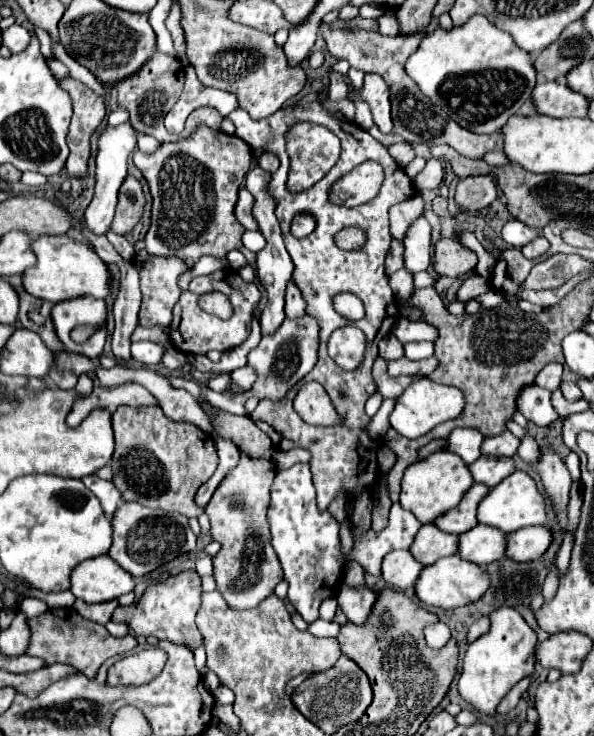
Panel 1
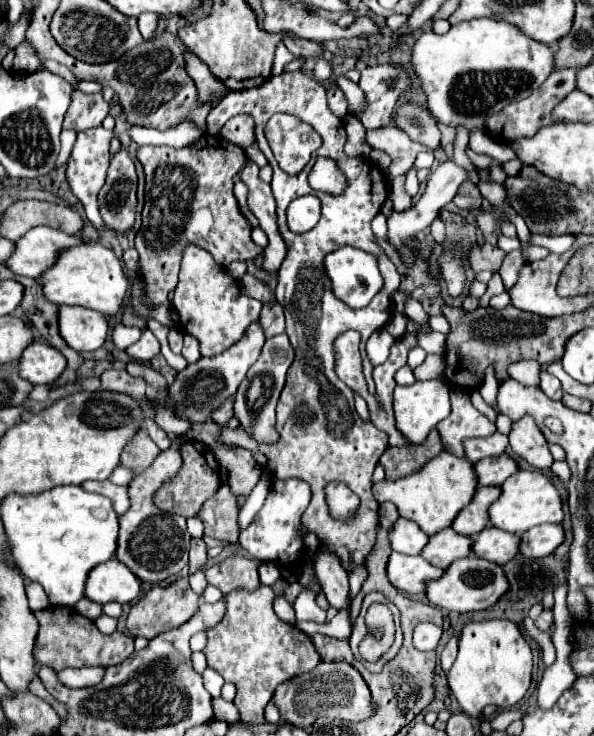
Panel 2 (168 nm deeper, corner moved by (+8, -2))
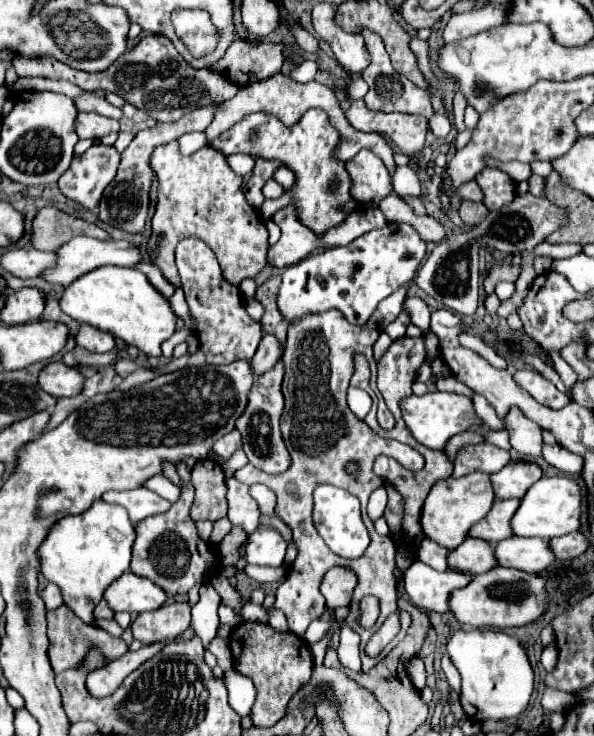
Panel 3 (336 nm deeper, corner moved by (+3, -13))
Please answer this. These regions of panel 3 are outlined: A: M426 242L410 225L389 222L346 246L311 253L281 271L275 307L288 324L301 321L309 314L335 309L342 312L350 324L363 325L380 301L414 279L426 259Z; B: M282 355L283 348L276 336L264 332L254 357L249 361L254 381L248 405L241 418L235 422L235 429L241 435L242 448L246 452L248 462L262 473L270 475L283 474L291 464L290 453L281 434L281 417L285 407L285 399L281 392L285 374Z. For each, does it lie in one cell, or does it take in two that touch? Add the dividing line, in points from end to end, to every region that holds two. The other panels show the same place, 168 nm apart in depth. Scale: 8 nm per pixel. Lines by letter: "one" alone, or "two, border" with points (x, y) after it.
A: one
B: two, border (280, 358), (271, 369), (254, 378)

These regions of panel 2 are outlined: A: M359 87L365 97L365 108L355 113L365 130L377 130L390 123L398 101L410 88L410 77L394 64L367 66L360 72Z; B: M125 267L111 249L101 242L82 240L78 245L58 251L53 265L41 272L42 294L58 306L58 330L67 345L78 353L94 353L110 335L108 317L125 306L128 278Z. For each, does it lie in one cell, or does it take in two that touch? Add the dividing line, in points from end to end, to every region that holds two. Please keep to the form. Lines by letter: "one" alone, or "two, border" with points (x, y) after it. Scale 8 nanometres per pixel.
A: one
B: two, border (58, 306), (64, 304), (87, 306), (107, 317)

